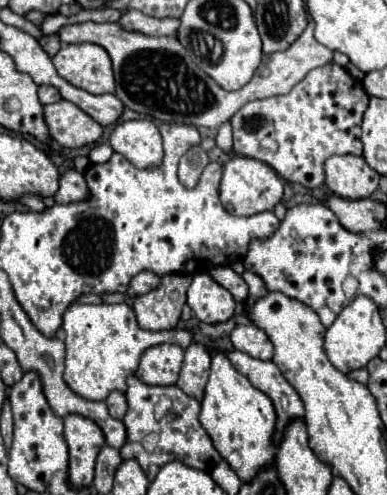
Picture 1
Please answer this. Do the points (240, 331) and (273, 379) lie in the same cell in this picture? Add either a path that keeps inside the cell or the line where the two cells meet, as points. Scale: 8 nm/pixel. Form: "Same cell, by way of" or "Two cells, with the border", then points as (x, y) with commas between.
Two cells, with the border (234, 349), (240, 350), (241, 352), (245, 352), (245, 354), (253, 356), (253, 358), (258, 358), (259, 360), (266, 361)

